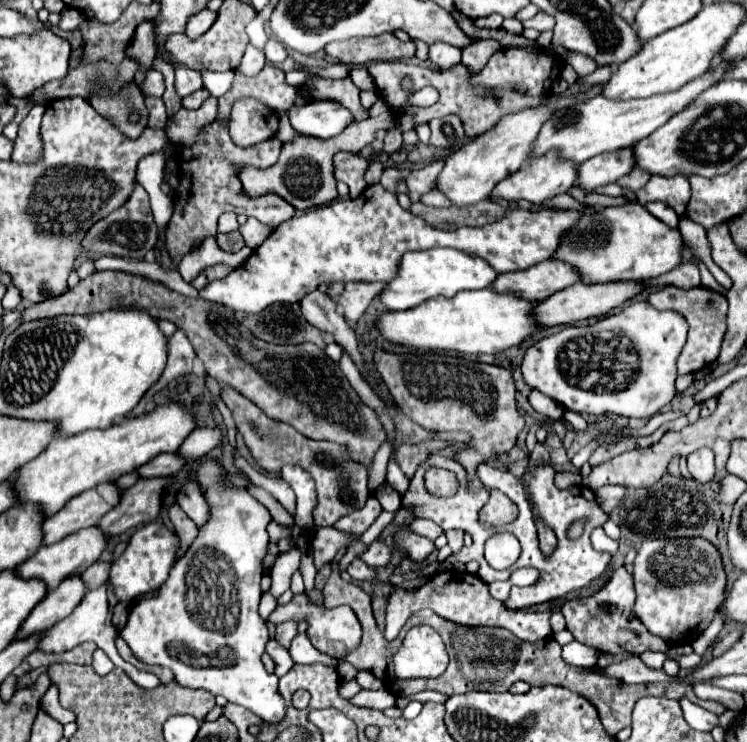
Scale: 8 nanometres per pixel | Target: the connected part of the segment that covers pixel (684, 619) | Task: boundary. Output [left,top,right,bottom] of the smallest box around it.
[634,536,726,644]

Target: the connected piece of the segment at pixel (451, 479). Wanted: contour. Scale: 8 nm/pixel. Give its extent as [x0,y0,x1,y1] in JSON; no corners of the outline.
[426,468,458,496]

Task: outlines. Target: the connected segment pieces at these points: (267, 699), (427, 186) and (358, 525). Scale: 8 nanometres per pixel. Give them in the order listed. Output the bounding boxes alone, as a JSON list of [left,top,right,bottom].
[[120,460,286,724],[408,160,444,202],[334,498,382,536]]

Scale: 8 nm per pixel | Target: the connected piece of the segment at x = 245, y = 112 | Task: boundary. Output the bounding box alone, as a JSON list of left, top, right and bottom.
[228,98,278,144]

